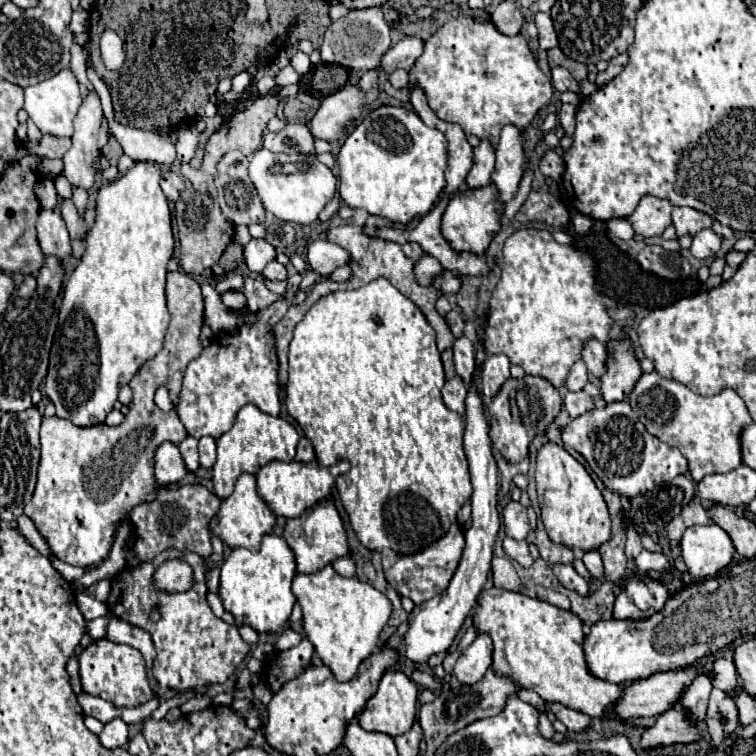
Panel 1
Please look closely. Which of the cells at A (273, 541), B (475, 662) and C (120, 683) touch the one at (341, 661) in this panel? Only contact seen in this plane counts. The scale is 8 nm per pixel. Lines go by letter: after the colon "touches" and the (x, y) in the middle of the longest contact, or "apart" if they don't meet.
A: touches (291, 589)
B: apart
C: apart

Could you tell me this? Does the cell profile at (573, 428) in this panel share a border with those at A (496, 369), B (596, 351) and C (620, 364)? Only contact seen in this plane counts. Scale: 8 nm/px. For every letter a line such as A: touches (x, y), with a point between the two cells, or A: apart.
A: apart
B: apart
C: touches (617, 401)

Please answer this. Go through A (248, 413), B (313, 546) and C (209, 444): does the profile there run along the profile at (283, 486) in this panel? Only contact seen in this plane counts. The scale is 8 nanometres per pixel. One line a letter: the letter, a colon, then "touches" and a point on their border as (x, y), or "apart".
A: touches (274, 460)
B: touches (309, 508)
C: apart

